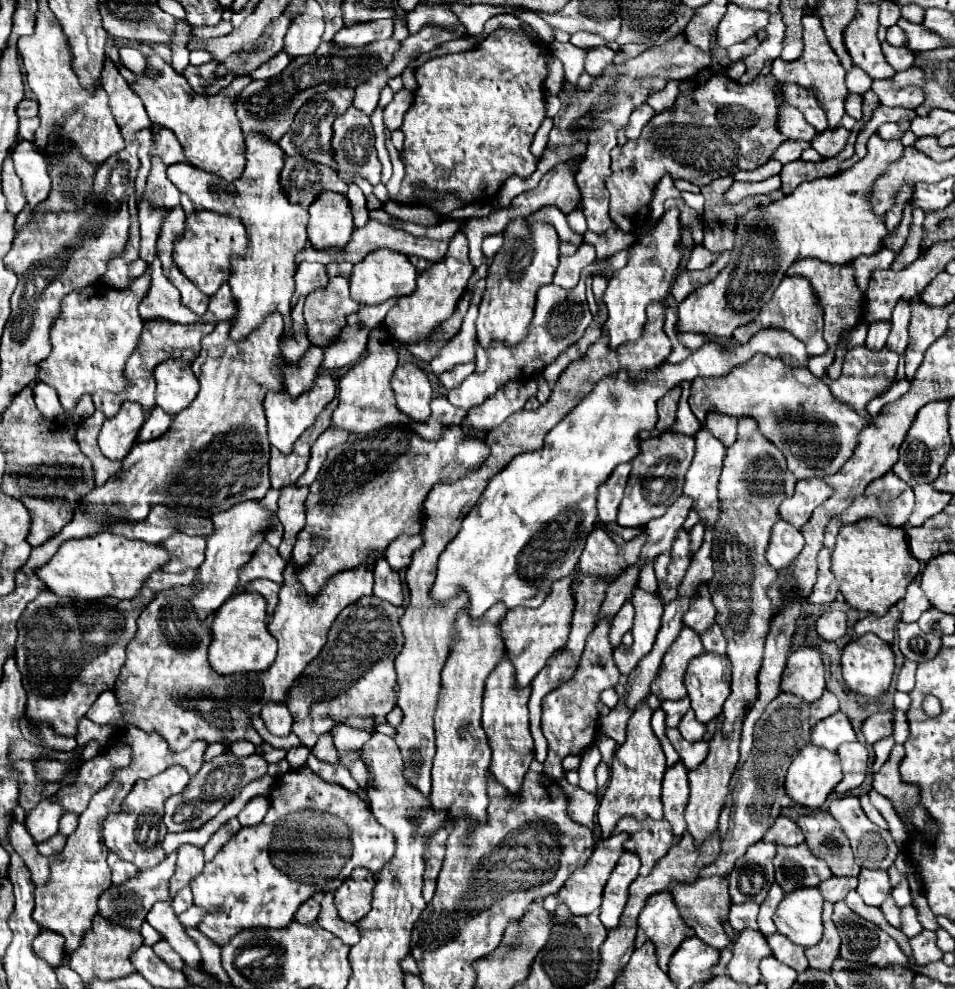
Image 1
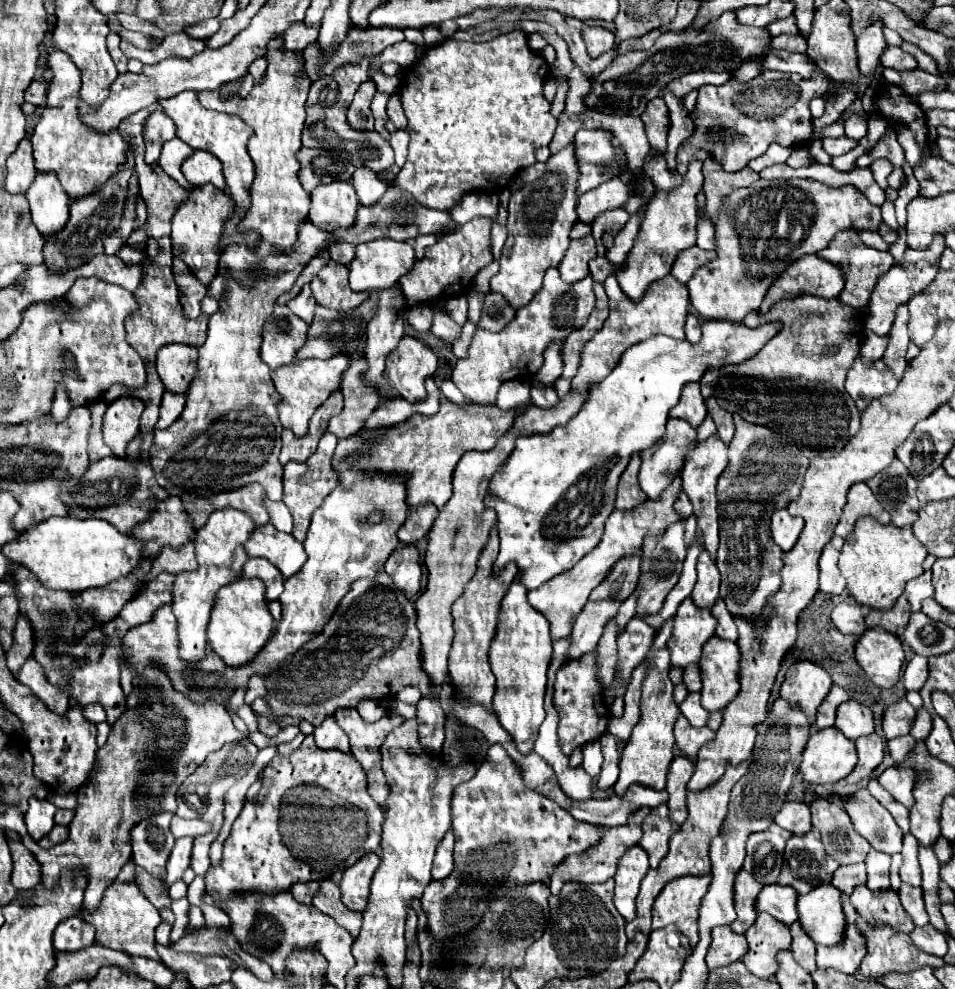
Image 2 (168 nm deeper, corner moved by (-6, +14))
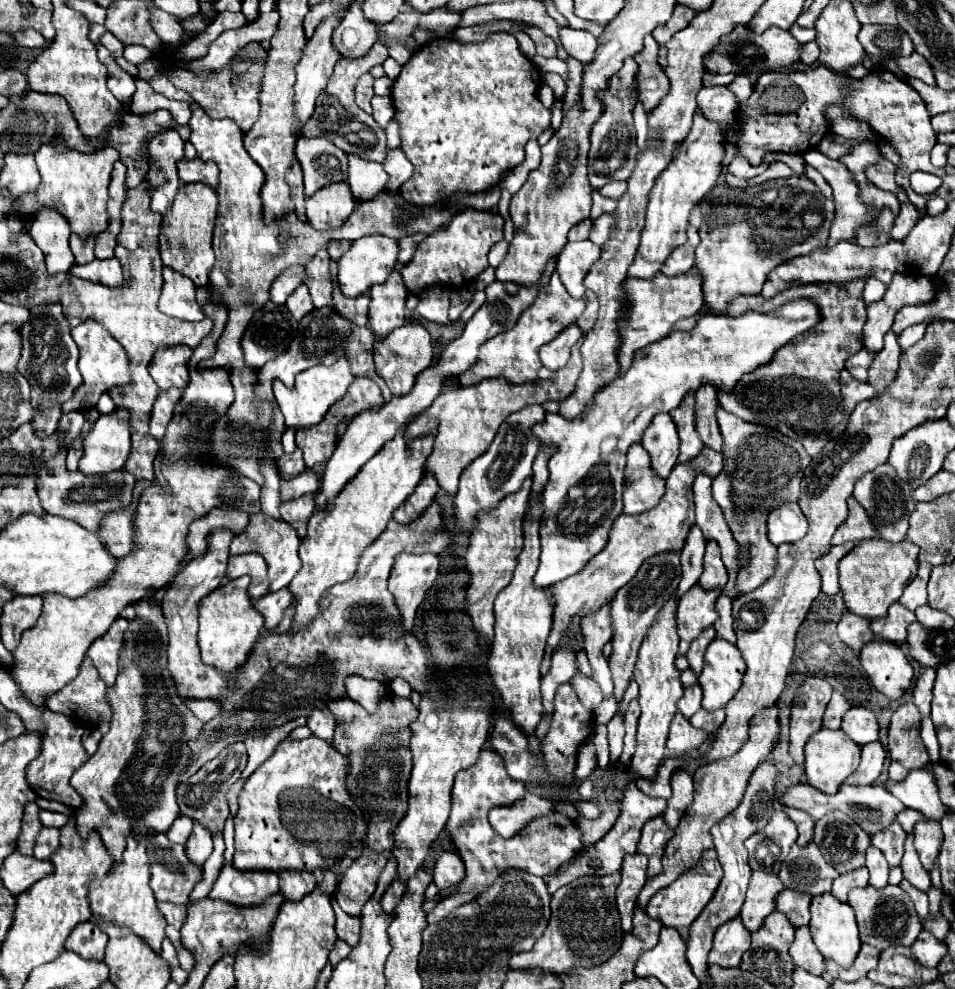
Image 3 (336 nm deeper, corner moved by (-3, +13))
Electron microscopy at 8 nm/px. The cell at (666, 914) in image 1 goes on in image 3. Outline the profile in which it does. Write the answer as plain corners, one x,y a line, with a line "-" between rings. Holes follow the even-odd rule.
713,849
705,851
703,859
691,871
685,871
683,875
679,875
677,881
673,881
669,887
657,891
651,897
651,901
647,905
647,913
653,919
661,921
661,925
675,927
681,933
681,937
687,941
687,937
689,937
689,925
703,911
703,907
709,903
709,899
713,897
719,881
721,881
721,865
719,865
719,861
715,857
715,851

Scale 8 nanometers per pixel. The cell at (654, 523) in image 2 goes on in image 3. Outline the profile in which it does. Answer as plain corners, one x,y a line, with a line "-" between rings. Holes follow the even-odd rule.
703,447
697,459
691,459
689,463
677,463
671,475
667,477
665,495
661,497
657,507
643,511
639,515
625,515
625,513
619,515
613,521
605,549
585,565
585,571
579,571
577,575
547,587
553,601
553,627
547,639
549,647
555,649
565,635
579,629
579,619
583,617
583,613
585,611
591,613
599,609
603,603
607,603
637,573
637,569
647,557
661,551
683,549
683,543
689,531
687,525
693,523
693,511
691,511
693,509
693,501
691,501
693,479
697,473
707,473
715,477
721,471
721,465
723,465
723,455
709,447

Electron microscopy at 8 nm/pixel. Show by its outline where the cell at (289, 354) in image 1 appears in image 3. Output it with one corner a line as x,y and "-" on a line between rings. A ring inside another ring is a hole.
299,285
287,299
285,303
291,311
291,315
301,321
309,311
313,311
313,303
311,303
311,297
309,297
309,289
305,285

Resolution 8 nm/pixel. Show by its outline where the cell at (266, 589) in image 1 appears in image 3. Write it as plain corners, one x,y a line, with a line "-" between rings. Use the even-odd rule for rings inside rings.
257,553
231,555
227,577
229,579
237,579
241,575
249,575
251,577
249,597
253,601
257,601
257,599
261,599
261,595
267,595
269,593
267,567
265,567
265,559
261,559
261,555
257,555

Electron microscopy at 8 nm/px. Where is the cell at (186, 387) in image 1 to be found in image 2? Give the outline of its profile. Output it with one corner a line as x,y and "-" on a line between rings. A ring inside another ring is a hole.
186,344
162,346
156,356
156,370
166,390
174,394
186,394
196,372
196,354
198,350

